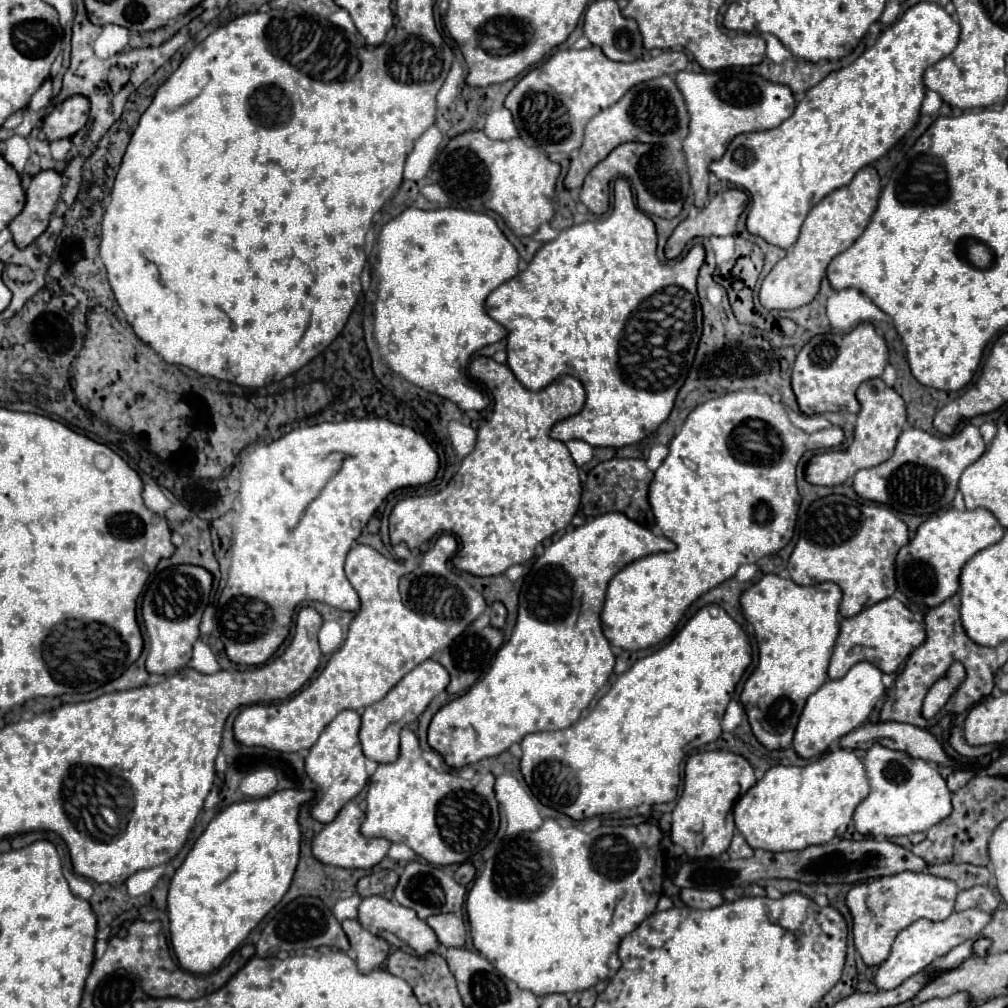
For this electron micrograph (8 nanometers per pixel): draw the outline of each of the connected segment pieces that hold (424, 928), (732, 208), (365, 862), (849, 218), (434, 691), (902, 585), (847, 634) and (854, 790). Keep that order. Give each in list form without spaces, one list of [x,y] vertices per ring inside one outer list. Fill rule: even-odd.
[[[382,896],[364,898],[362,904],[360,904],[360,908],[358,908],[358,912],[360,912],[358,914],[358,920],[360,920],[360,924],[368,932],[384,938],[386,942],[390,942],[392,946],[404,950],[406,954],[412,954],[412,956],[420,956],[422,958],[424,954],[434,952],[440,946],[436,942],[436,934],[432,934],[432,928],[424,920],[420,920],[414,910],[408,910],[408,908],[404,908],[400,904],[394,904],[392,900],[386,900]]]
[[[730,188],[718,192],[696,218],[682,220],[666,242],[666,258],[678,258],[684,246],[696,236],[728,236],[734,234],[740,214],[746,210],[748,196]]]
[[[348,802],[338,816],[326,824],[312,840],[312,854],[322,862],[330,866],[340,866],[340,868],[372,868],[376,866],[388,852],[390,842],[382,838],[364,838],[360,834],[360,826],[364,822],[364,812],[358,808],[356,802]]]
[[[864,166],[848,186],[834,190],[810,210],[802,224],[798,242],[788,250],[786,258],[782,258],[762,282],[758,296],[760,304],[766,310],[796,310],[800,306],[810,304],[818,296],[820,282],[826,276],[830,260],[848,250],[848,246],[852,246],[852,242],[860,238],[872,214],[876,212],[881,190],[880,181],[874,166]]]
[[[426,660],[412,672],[408,672],[380,702],[368,706],[362,714],[362,728],[360,728],[360,742],[364,756],[378,764],[396,762],[396,758],[400,756],[400,738],[398,738],[400,730],[416,722],[418,716],[432,702],[432,698],[438,696],[448,686],[448,682],[450,682],[448,670],[436,660]]]
[[[976,508],[976,510],[948,510],[940,516],[934,516],[926,520],[918,532],[916,538],[910,540],[900,552],[896,560],[896,580],[898,590],[902,590],[910,602],[920,606],[938,606],[946,598],[958,592],[960,588],[960,570],[964,564],[978,554],[980,550],[1000,542],[1004,536],[1004,528],[996,520],[996,516],[990,510]]]
[[[886,598],[870,608],[864,608],[860,614],[842,620],[840,636],[834,646],[828,676],[832,680],[842,678],[856,662],[862,660],[872,662],[886,674],[894,674],[898,666],[910,656],[910,652],[924,644],[924,640],[926,640],[924,624],[918,622],[916,616],[900,600]]]
[[[836,750],[806,766],[772,766],[766,776],[756,782],[736,804],[732,813],[736,828],[752,848],[770,852],[800,851],[814,844],[826,844],[836,836],[844,836],[856,806],[868,796],[868,778],[862,762],[852,750]]]

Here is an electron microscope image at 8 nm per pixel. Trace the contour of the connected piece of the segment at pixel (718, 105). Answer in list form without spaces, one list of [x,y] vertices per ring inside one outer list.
[[[726,68],[718,72],[684,70],[676,74],[676,84],[682,90],[690,112],[690,134],[684,140],[684,156],[688,162],[696,206],[702,208],[708,198],[708,166],[724,156],[732,138],[740,132],[762,132],[780,126],[796,110],[796,100],[788,86],[768,82],[766,78],[746,72],[742,68]]]

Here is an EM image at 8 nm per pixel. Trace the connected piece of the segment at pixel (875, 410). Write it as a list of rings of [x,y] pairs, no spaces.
[[[882,378],[862,382],[856,396],[858,396],[858,402],[862,408],[858,412],[854,442],[848,446],[848,450],[832,450],[832,452],[822,452],[822,454],[812,456],[812,460],[806,468],[806,480],[810,484],[816,484],[816,486],[844,484],[858,470],[878,466],[892,456],[896,440],[906,426],[906,406],[904,406],[902,396],[894,388],[886,386],[882,382]]]

